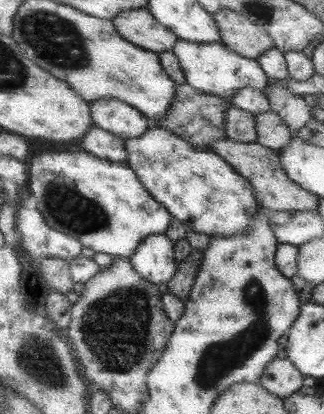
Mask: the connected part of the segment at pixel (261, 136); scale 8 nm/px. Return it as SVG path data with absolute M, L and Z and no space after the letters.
M273 111L256 115L256 125L258 125L258 143L279 152L292 142L295 135L284 118Z

